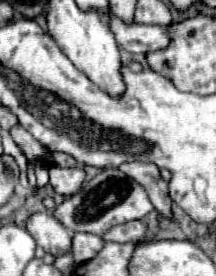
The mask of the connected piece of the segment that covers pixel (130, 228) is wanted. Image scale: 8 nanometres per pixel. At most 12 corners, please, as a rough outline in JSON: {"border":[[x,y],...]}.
{"border":[[138,220],[114,226],[106,242],[140,242],[146,226]]}

